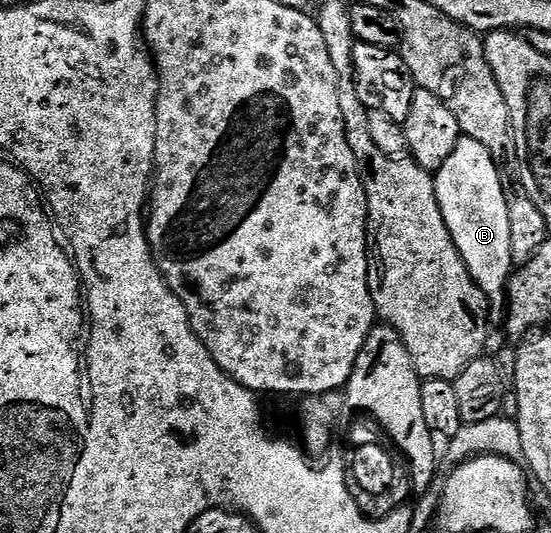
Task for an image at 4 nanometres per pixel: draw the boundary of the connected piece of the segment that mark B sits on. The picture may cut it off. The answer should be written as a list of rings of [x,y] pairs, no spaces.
[[[461,138],[452,149],[452,157],[434,175],[436,197],[444,213],[444,221],[454,238],[456,249],[468,265],[472,277],[488,297],[491,308],[507,306],[506,284],[510,282],[512,268],[512,237],[508,233],[508,205],[504,197],[499,164],[480,145],[480,141]]]

